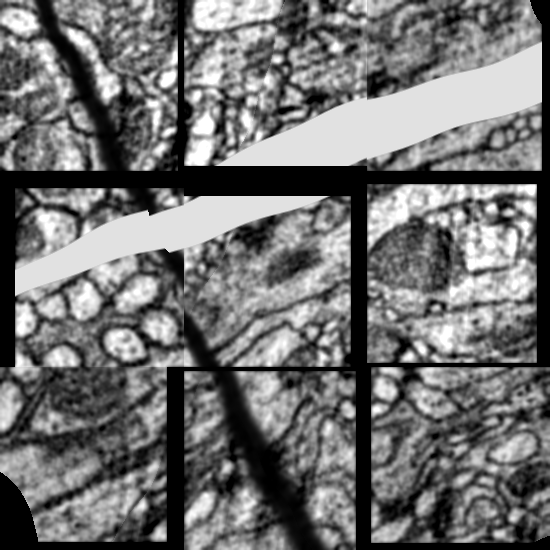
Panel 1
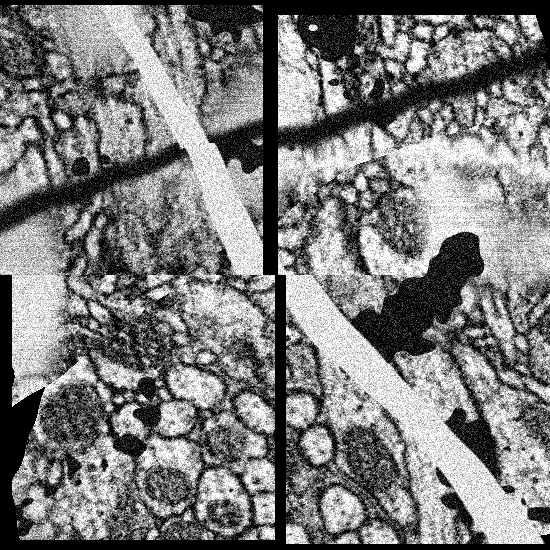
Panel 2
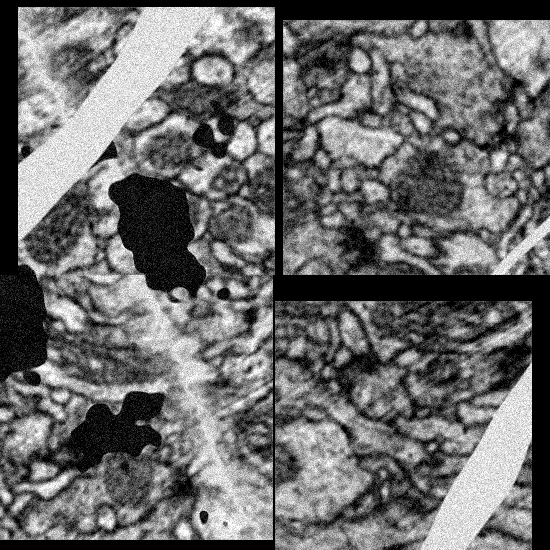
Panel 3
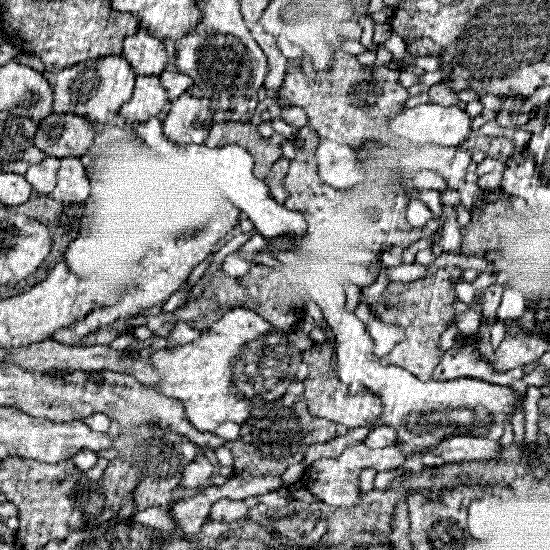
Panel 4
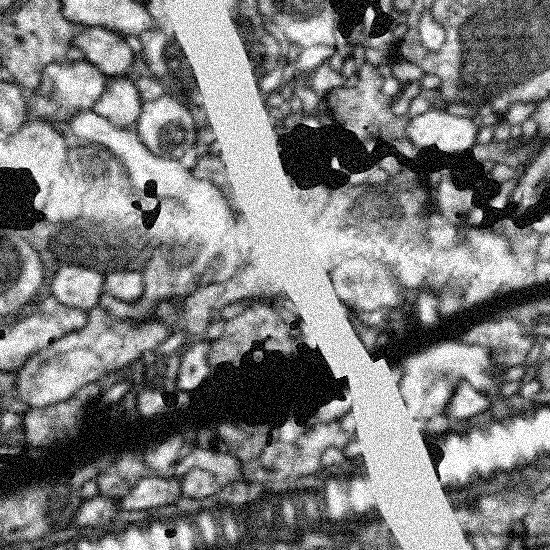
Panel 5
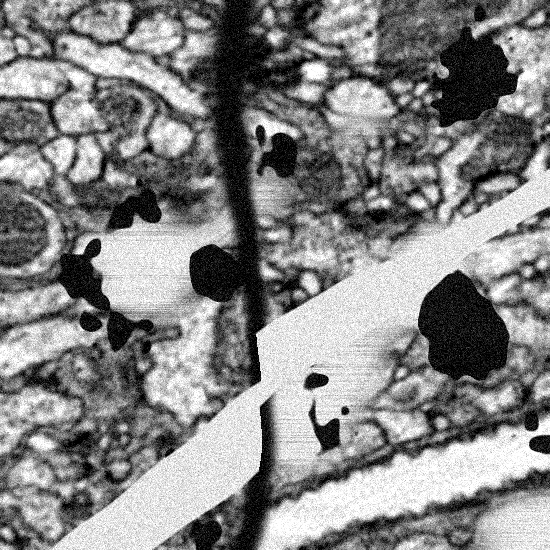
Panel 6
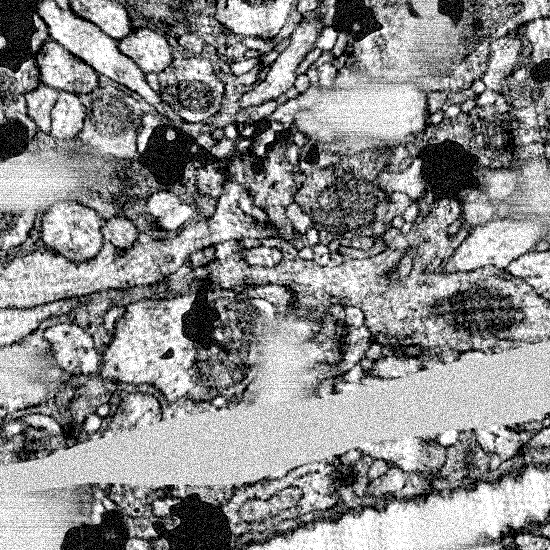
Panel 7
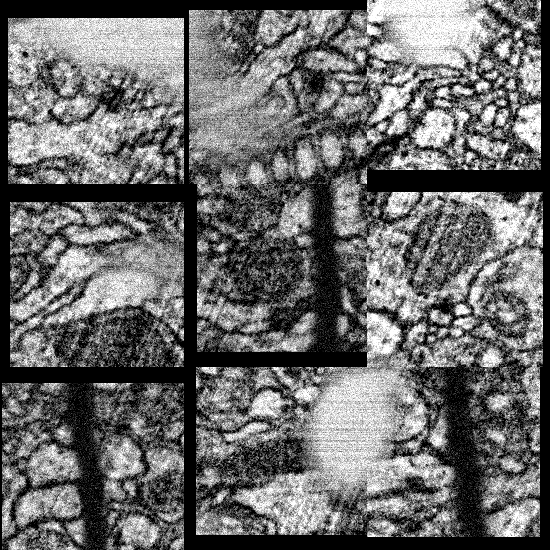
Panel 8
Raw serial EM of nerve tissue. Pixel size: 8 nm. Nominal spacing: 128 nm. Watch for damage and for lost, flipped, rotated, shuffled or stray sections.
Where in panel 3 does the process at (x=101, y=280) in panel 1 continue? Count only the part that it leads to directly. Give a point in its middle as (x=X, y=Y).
(x=166, y=148)

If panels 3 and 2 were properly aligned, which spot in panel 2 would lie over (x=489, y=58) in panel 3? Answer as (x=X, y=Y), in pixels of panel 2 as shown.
(x=164, y=270)

